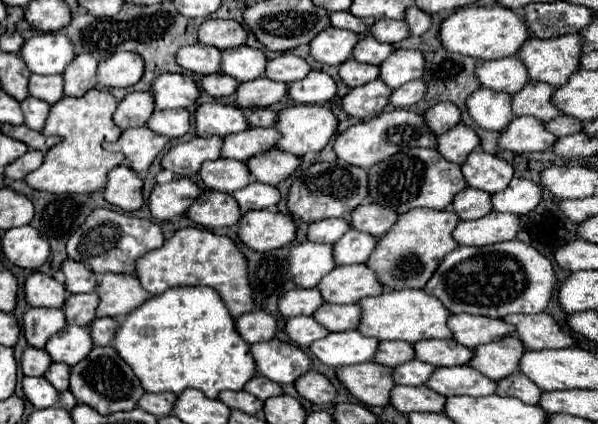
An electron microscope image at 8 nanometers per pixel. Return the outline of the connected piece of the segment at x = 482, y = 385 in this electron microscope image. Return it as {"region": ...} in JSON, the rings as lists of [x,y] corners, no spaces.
{"region":[[[451,366],[437,368],[437,372],[429,378],[427,386],[443,396],[489,396],[495,394],[497,382],[489,380],[471,366]]]}

